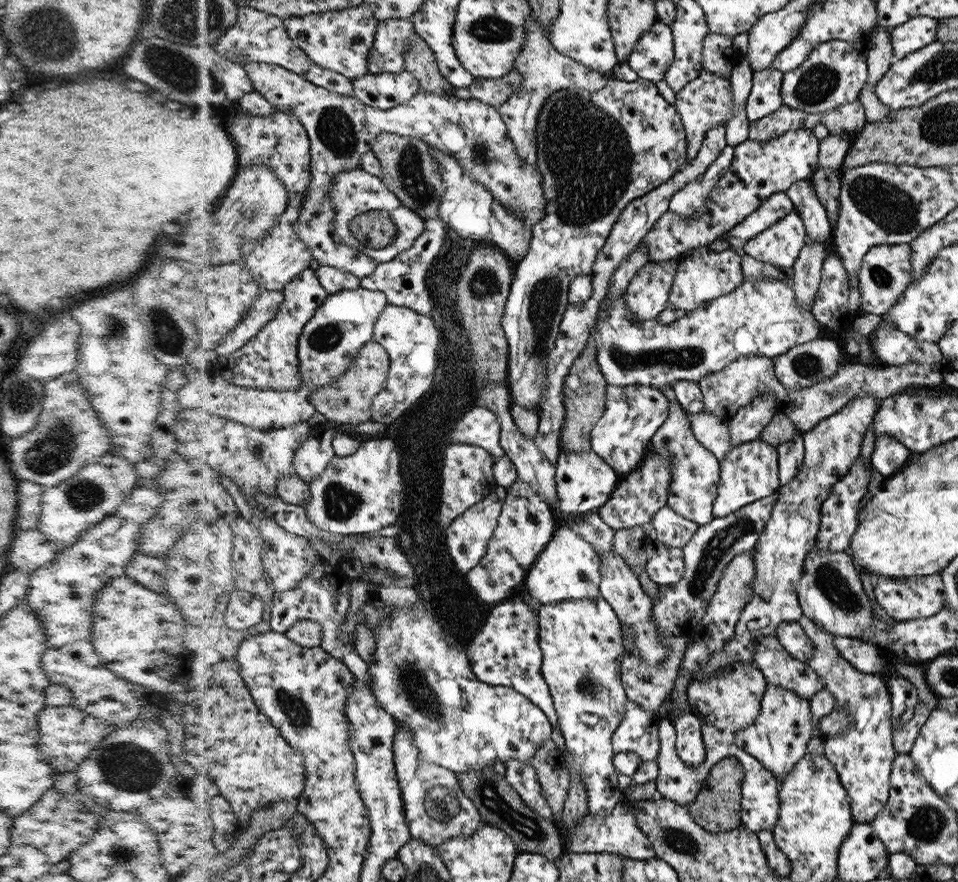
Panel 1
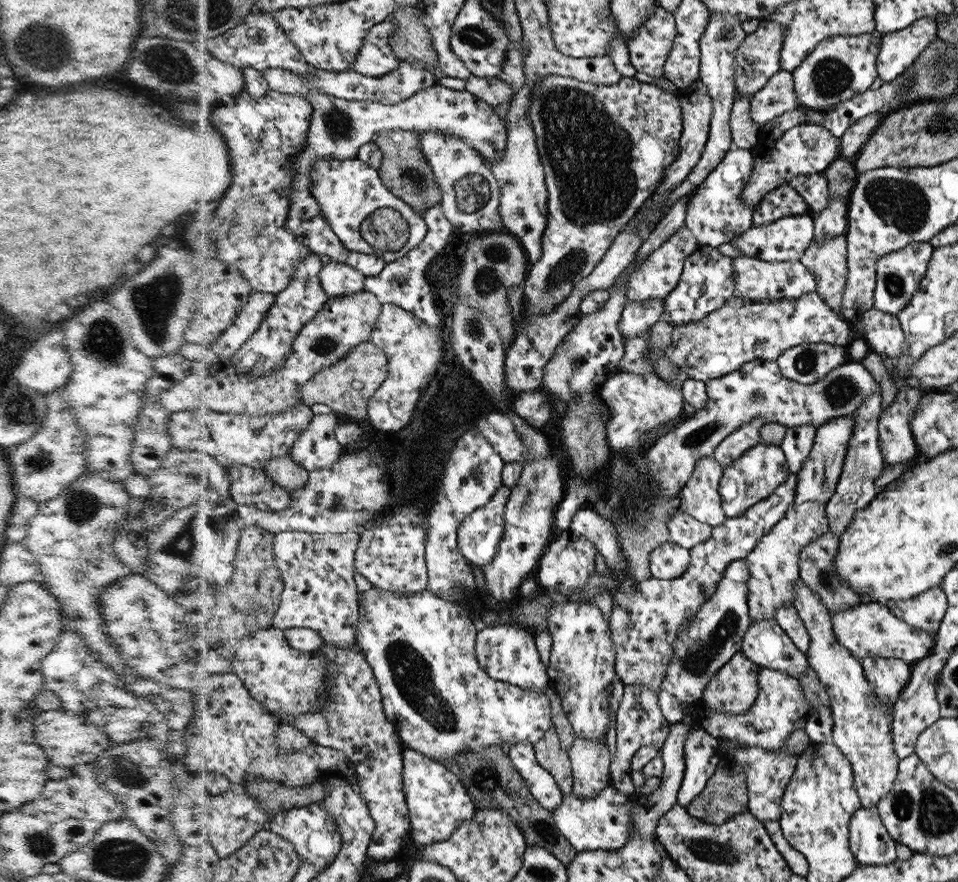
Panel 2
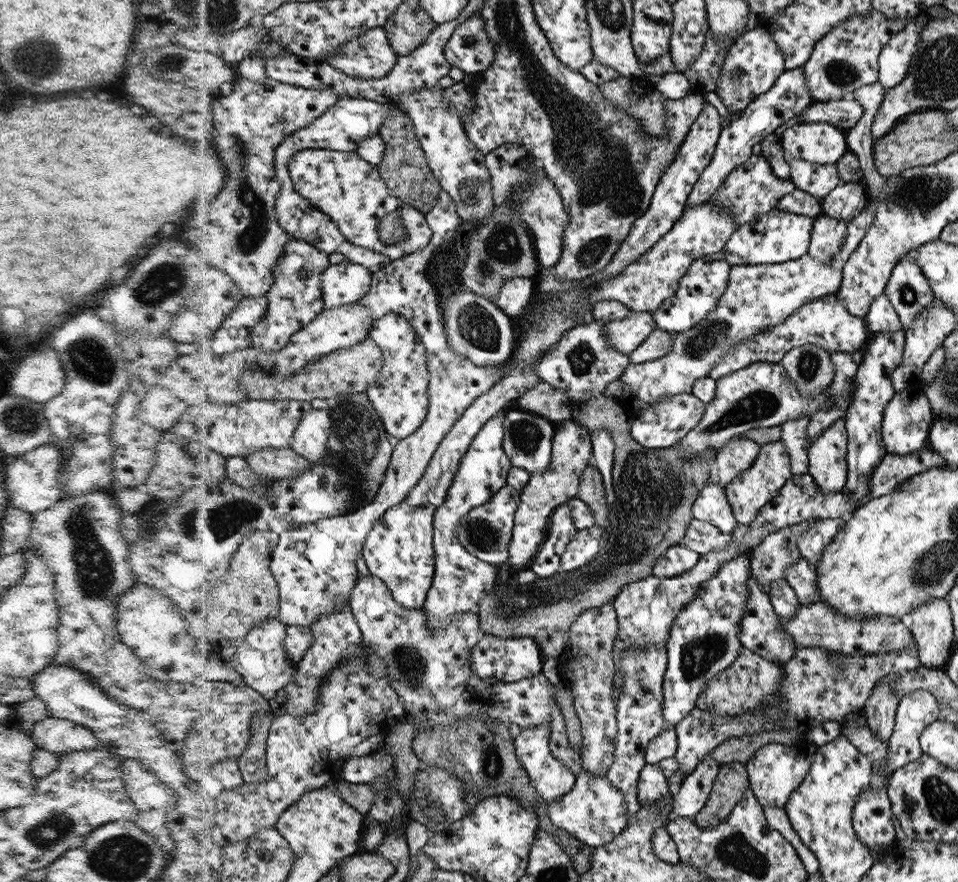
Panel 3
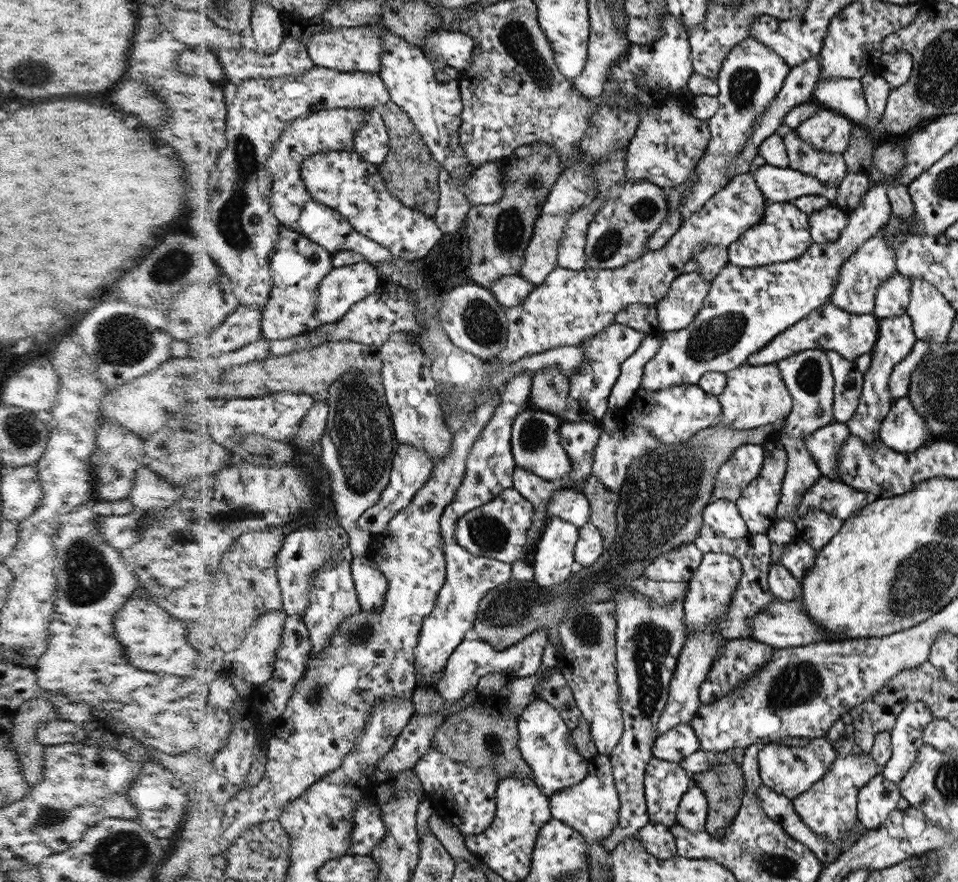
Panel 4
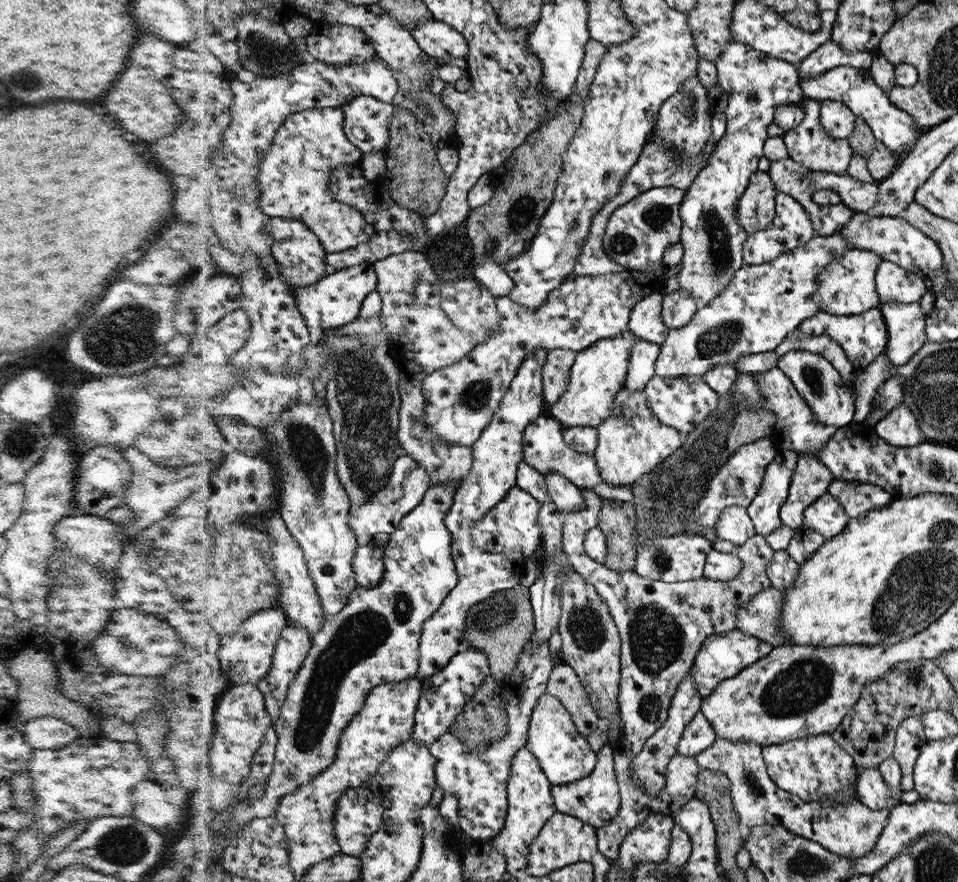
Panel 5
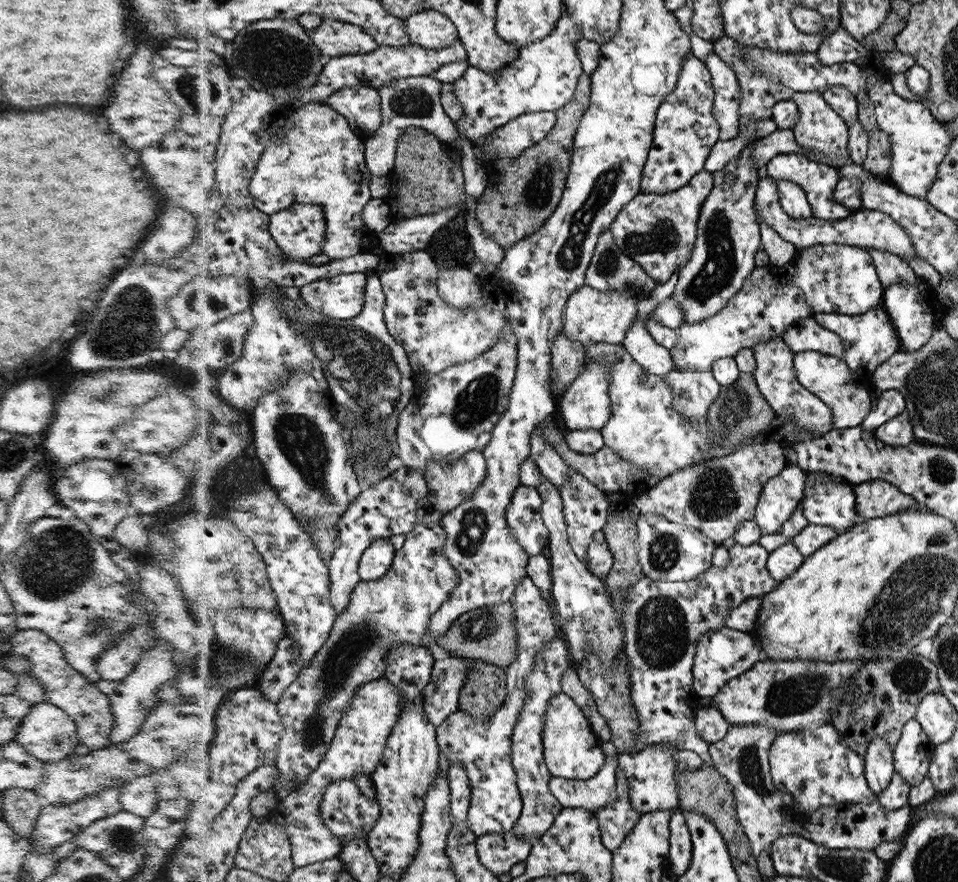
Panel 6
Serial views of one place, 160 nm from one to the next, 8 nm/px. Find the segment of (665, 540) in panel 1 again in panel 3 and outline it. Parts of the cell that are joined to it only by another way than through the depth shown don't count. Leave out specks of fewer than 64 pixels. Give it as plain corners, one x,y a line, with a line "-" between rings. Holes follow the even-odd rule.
693,518
688,523
686,534
680,544
702,556
710,551
723,550
730,541
732,541
731,534
718,533
715,526

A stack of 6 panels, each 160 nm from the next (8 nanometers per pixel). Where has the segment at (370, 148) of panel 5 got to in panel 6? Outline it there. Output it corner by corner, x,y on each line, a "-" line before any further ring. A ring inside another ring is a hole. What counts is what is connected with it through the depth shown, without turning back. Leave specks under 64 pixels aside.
357,86
333,95
326,104
347,116
364,140
374,137
384,124
383,99
378,89

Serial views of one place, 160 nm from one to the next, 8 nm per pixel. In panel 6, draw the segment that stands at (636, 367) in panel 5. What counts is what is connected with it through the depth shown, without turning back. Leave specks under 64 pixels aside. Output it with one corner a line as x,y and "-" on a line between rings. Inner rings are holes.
676,268
674,274
665,283
658,283
650,298
640,300
637,306
638,317
626,332
625,340
621,342
634,361
646,370
646,374
664,376
668,372
674,371
674,361
672,361
670,349
664,348
654,341
649,330
646,329
646,324
658,304
669,299
674,293
678,281
678,271
679,269

